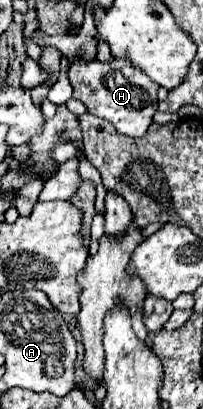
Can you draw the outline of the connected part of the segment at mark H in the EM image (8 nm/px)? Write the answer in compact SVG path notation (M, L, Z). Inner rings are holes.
M75 58L69 68L69 80L73 86L73 98L81 100L87 106L87 112L99 118L109 120L117 132L131 136L131 138L141 138L149 124L153 122L153 114L157 112L157 90L159 84L149 80L139 68L133 68L129 60L83 60Z

